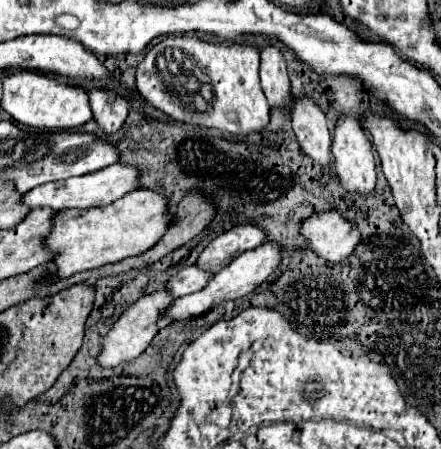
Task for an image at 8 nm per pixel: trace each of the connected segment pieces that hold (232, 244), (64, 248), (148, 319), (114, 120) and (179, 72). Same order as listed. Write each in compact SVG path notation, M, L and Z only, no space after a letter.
M238 224L214 238L200 254L196 266L208 268L208 272L216 274L224 266L228 266L236 256L260 246L264 240L266 232L258 224Z
M140 188L124 194L120 200L104 208L62 210L52 222L54 228L52 234L46 238L44 246L58 254L54 258L58 266L58 276L68 278L82 270L144 254L166 234L168 226L174 222L174 214L170 214L168 200L162 194Z
M164 288L164 290L156 290L148 296L142 296L138 302L134 302L122 316L120 320L116 320L116 324L112 326L112 330L108 332L108 336L102 340L102 354L98 358L98 362L106 368L112 368L112 366L118 366L122 362L128 362L128 360L134 360L138 358L152 342L152 338L158 334L158 320L162 318L164 310L170 308L174 302L172 294Z
M102 88L90 90L90 106L94 112L94 120L98 122L100 130L106 134L112 134L118 128L122 128L130 110L128 98L116 96L114 92Z
M170 36L152 46L136 66L136 86L142 98L146 98L152 106L160 108L176 122L198 124L240 136L248 132L262 132L268 126L270 106L260 88L258 66L260 54L254 46L216 46L198 36Z

